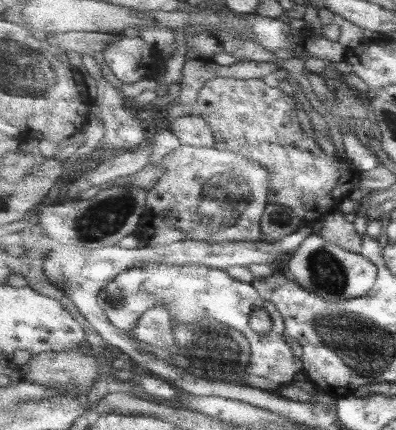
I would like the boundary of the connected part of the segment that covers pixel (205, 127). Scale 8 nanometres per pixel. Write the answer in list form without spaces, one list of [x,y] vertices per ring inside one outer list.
[[[198,115],[178,117],[170,121],[172,131],[179,137],[182,145],[215,148],[215,132],[209,122]]]

